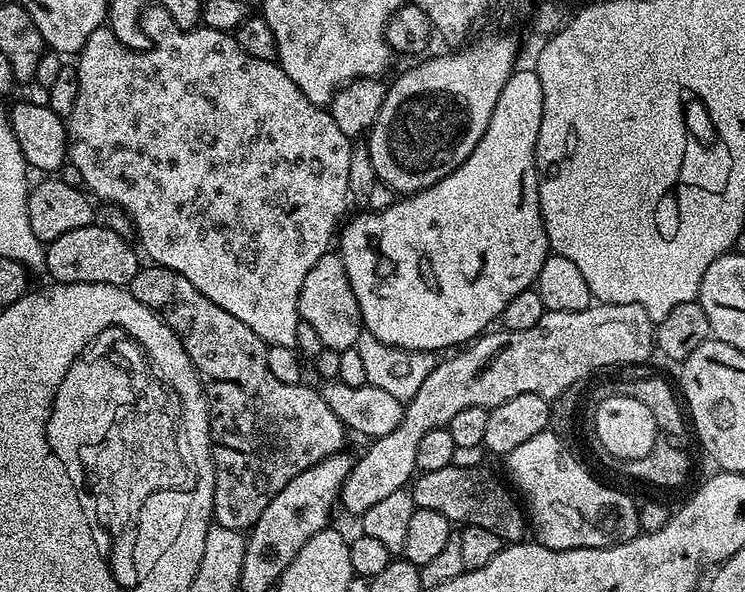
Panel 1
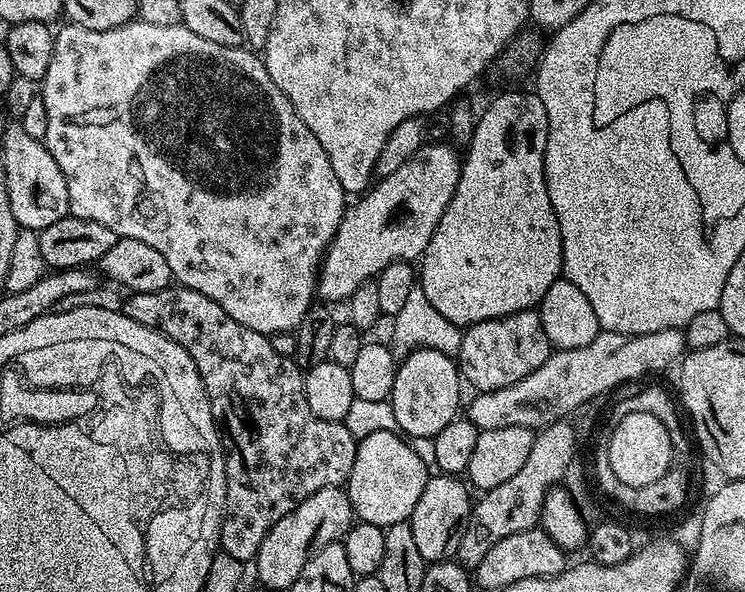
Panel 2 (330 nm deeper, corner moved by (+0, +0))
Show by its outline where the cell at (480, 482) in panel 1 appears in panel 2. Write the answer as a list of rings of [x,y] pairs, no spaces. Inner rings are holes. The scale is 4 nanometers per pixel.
[[[169,286],[157,292],[134,292],[125,295],[125,297],[124,305],[122,305],[124,315],[134,318],[134,322],[138,322],[147,328],[154,328],[157,332],[162,332],[170,337],[174,342],[178,342],[178,346],[182,346],[182,350],[186,350],[186,354],[190,354],[190,358],[202,378],[208,401],[212,407],[212,417],[215,418],[217,425],[222,429],[222,436],[226,441],[226,455],[223,457],[223,460],[225,459],[224,521],[220,524],[218,548],[219,551],[230,554],[230,558],[238,558],[245,562],[255,561],[258,550],[262,546],[262,538],[266,538],[266,534],[270,534],[270,530],[279,520],[286,518],[286,514],[290,514],[298,505],[306,502],[306,498],[310,498],[310,494],[314,494],[323,488],[339,488],[347,481],[351,467],[354,466],[358,436],[347,428],[349,426],[347,423],[339,420],[323,420],[314,415],[310,410],[310,405],[306,403],[304,372],[295,359],[291,355],[283,356],[272,345],[273,341],[258,330],[250,330],[250,326],[242,326],[242,322],[234,322],[234,318],[230,318],[230,314],[226,314],[226,310],[222,310],[222,306],[218,306],[218,302],[210,302],[210,298],[206,298],[206,294],[198,294],[198,290],[190,290],[189,288]]]

